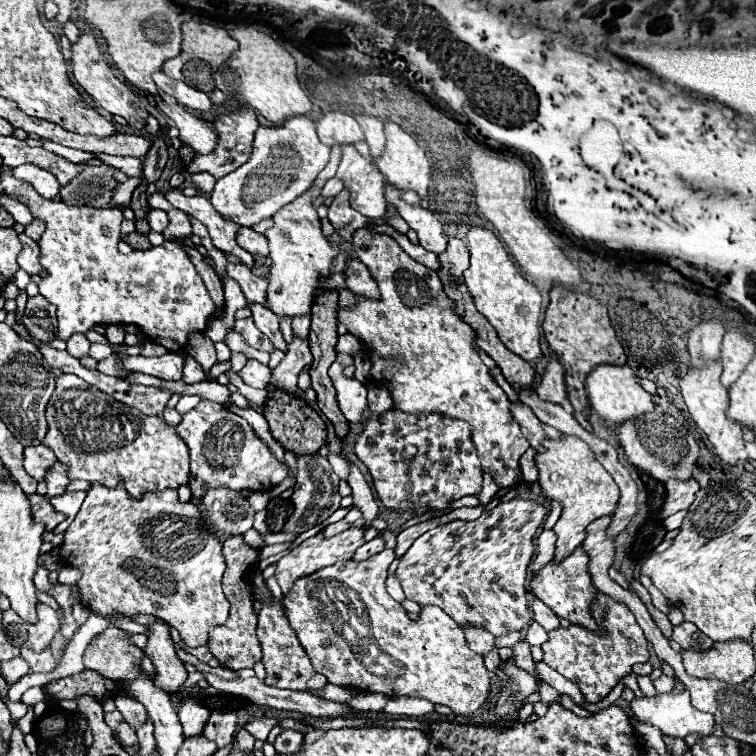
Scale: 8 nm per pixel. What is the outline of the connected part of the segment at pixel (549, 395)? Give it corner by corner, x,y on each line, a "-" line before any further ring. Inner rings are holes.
551,355
551,361
545,369
545,375
541,377
541,381
537,383
535,391
539,393
541,399
551,401
551,403
559,403
563,405
567,401
567,389
565,389
565,381
563,381
563,365
559,363
557,355

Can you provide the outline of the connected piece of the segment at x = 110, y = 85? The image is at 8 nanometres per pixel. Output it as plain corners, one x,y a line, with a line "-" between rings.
81,31
79,39
71,45
71,63
73,63
73,79
89,94
93,100
107,109
111,115
121,115
127,123
137,123
137,127
145,127
145,121
149,117
141,97
133,93
131,87
127,87
113,71
113,67
101,59
103,53
99,49
99,43
93,33

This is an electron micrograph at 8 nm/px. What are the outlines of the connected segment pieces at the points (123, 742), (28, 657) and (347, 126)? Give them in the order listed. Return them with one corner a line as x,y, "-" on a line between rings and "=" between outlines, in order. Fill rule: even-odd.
125,721
115,729
115,739
123,749
137,749
137,735
135,729
129,727
=
21,647
21,657
29,663
31,671
35,671
35,673
49,673
49,671
53,671
55,665
57,665
49,649
43,649
43,651
35,653
35,651
29,649
29,647
=
325,111
317,121
317,137
321,143
333,147
339,143
357,143
363,139
363,131
353,115
343,111

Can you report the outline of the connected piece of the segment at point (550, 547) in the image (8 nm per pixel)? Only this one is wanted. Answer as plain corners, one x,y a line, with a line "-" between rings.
541,531
541,535
539,535
539,539
537,539
537,553
535,553
535,557
533,557
533,573
535,571
539,571
543,565
547,565
551,559
553,559
553,555
555,555
555,533
553,531

